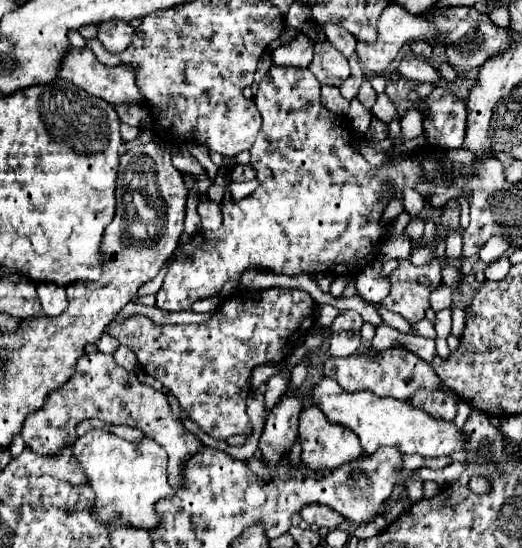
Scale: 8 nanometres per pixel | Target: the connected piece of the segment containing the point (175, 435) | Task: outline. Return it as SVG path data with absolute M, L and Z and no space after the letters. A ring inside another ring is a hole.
M100 351L86 353L78 359L74 375L54 393L46 397L44 405L30 413L22 427L22 437L26 441L26 447L34 449L40 455L58 453L62 445L74 445L76 433L74 427L82 419L116 419L116 425L128 425L140 429L144 435L158 441L168 457L168 479L176 481L176 487L184 483L184 473L180 469L180 463L188 461L196 449L200 449L200 441L188 433L178 417L172 415L166 395L162 391L156 391L148 385L142 385L134 373L122 369L114 363L110 355L104 355Z

